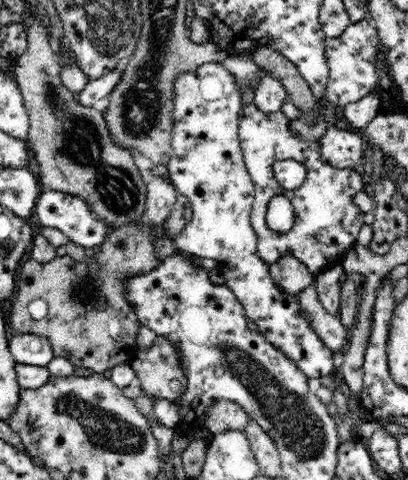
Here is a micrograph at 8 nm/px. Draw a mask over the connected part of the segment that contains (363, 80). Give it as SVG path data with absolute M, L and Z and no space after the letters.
M366 18L351 23L342 35L327 37L325 47L329 67L325 103L334 108L344 107L372 93L380 93L380 71L376 66L376 51L384 49L375 24L370 24Z

